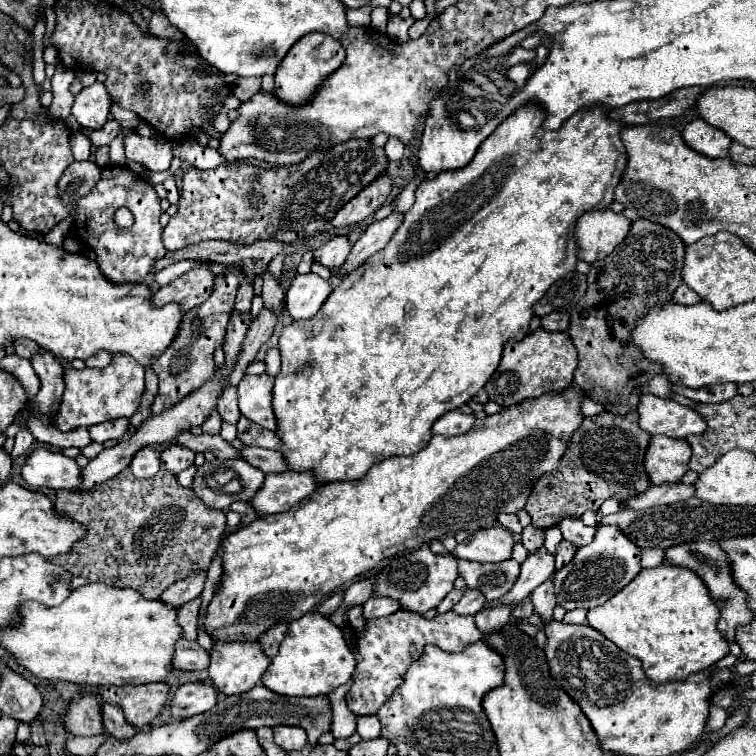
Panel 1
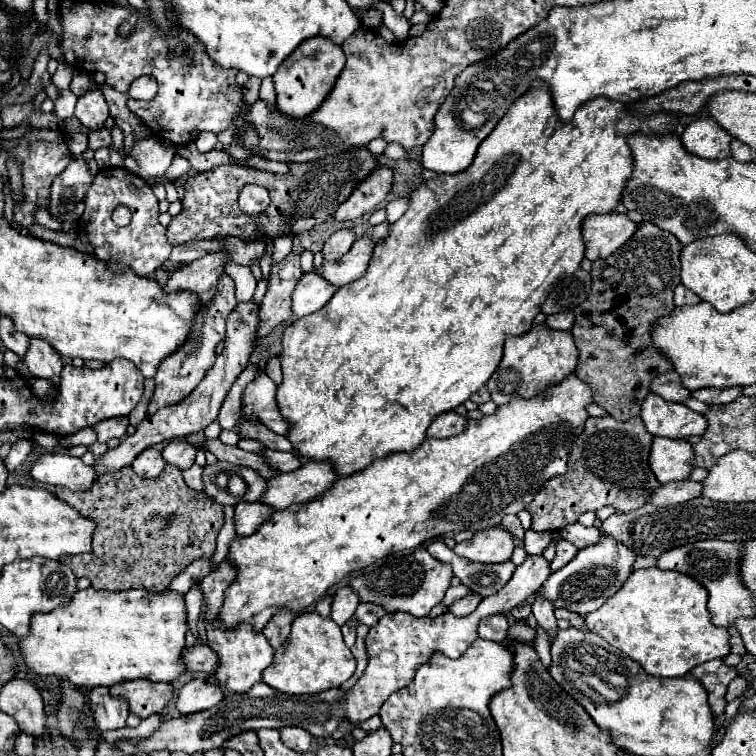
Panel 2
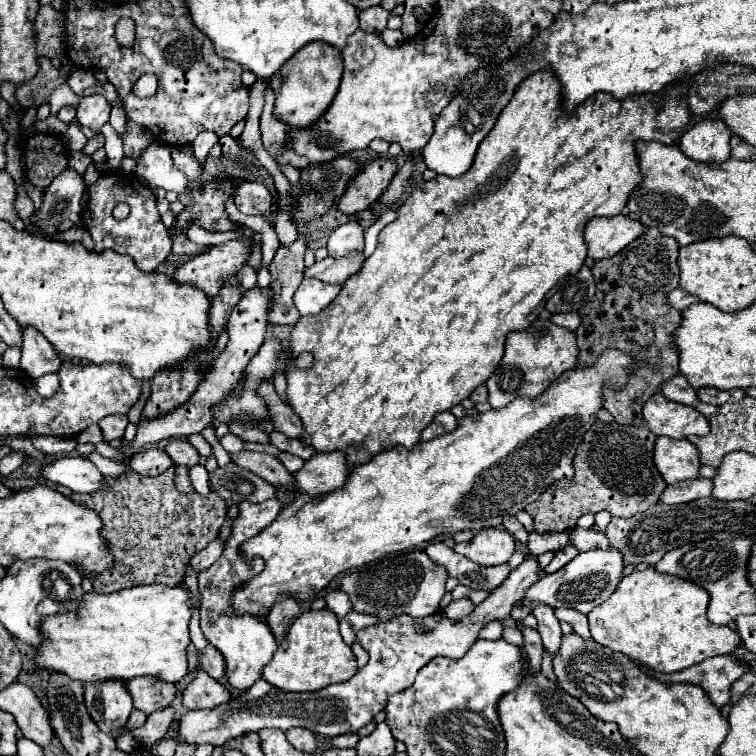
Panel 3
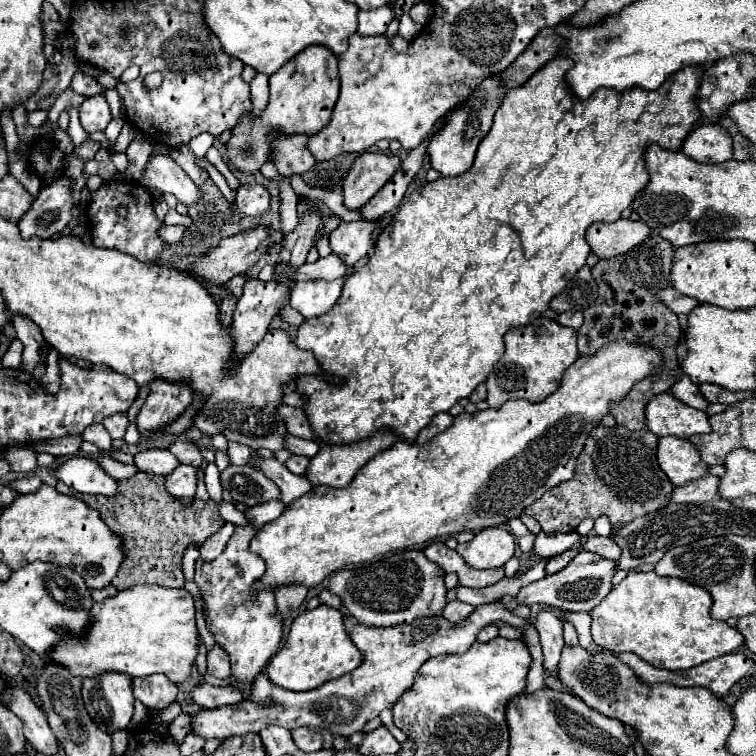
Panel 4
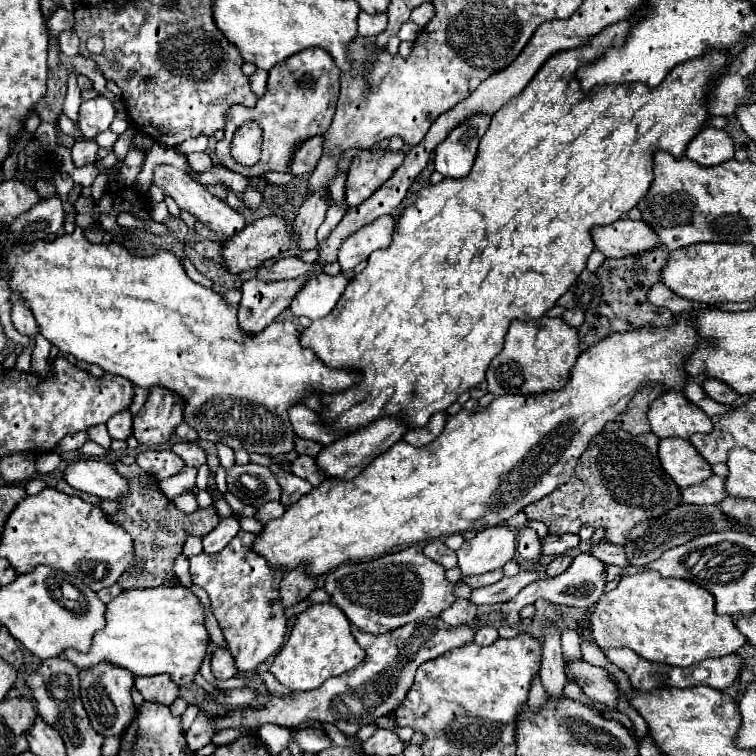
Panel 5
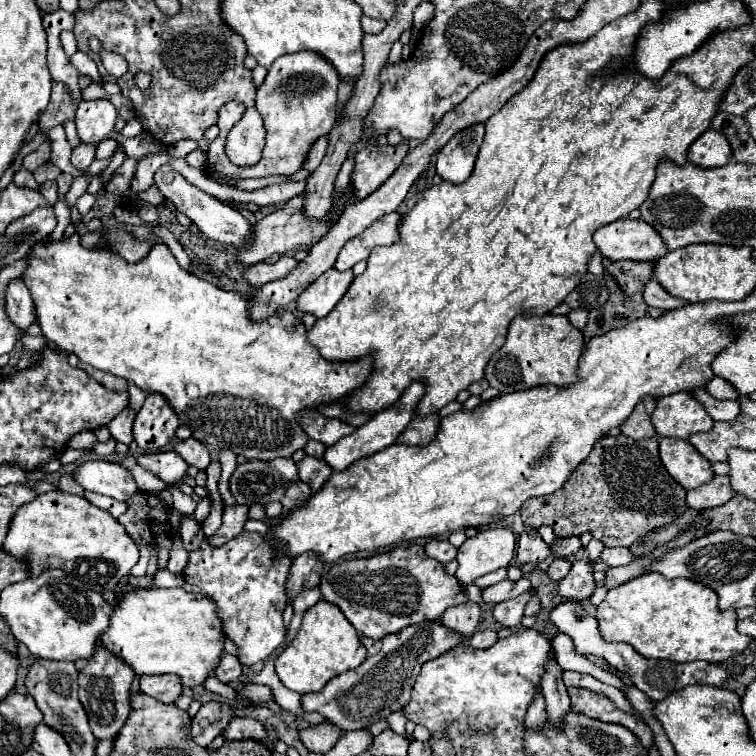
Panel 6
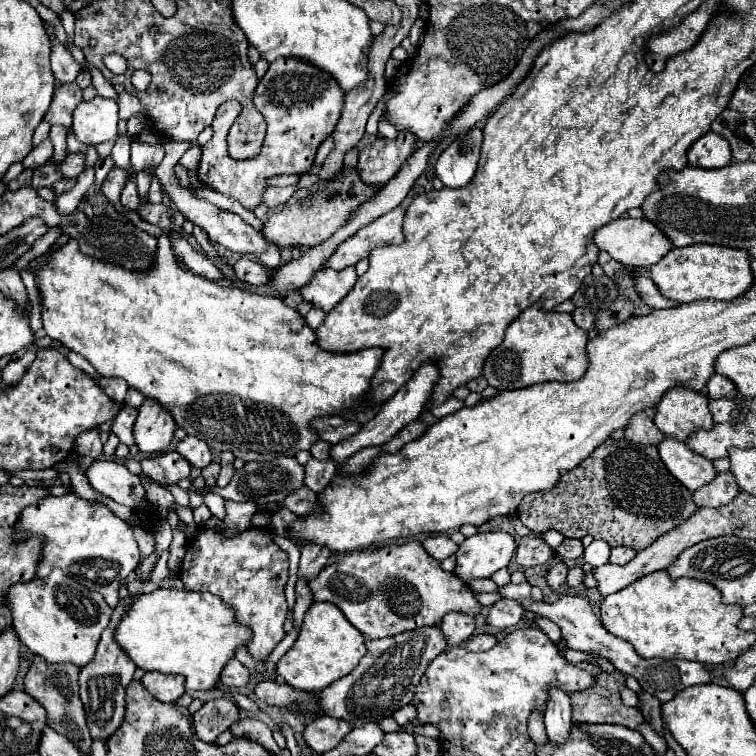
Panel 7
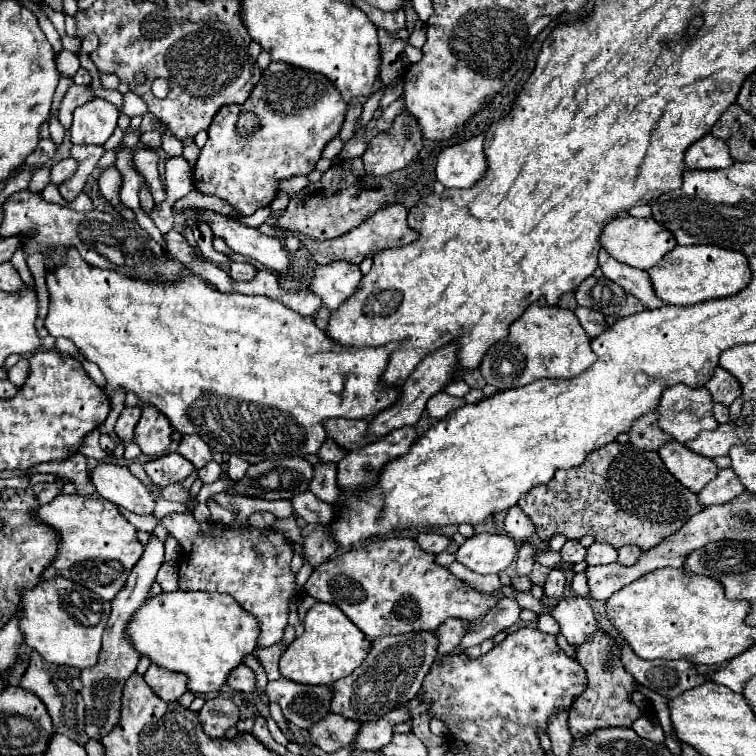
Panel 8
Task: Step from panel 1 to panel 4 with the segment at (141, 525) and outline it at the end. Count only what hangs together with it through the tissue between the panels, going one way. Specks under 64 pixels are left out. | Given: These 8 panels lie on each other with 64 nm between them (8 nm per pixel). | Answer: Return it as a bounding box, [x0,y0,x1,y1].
[78,472,224,590]

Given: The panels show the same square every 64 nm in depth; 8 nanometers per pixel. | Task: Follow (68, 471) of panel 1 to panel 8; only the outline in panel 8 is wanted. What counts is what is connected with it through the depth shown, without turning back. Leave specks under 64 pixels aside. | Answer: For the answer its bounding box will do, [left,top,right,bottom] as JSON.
[90,462,152,514]

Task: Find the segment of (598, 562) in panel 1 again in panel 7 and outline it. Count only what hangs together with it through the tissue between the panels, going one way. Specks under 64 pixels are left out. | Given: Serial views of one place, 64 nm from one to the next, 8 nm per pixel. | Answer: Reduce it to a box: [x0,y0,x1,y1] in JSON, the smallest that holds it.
[480,566,584,634]

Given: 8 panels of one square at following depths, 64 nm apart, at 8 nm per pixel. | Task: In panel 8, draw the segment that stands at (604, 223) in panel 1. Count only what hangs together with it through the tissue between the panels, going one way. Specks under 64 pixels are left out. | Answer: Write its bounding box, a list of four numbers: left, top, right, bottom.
[602,216,676,270]

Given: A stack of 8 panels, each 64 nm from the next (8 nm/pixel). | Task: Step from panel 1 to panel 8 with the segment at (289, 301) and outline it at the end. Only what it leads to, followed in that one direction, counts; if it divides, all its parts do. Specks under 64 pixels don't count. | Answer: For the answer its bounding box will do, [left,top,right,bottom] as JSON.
[312,260,362,310]

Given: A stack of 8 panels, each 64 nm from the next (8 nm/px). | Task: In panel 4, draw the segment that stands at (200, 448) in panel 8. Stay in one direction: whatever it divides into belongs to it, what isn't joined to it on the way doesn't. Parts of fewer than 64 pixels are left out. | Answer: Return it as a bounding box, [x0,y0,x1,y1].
[168,442,204,468]

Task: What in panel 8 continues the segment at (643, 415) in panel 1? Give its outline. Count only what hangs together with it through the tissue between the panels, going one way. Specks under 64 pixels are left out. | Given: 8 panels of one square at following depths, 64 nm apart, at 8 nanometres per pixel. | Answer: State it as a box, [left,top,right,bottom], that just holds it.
[658,384,718,444]

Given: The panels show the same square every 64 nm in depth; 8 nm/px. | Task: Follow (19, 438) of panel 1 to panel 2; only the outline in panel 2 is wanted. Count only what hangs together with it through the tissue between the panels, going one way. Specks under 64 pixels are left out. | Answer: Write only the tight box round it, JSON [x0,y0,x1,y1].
[4,440,32,472]

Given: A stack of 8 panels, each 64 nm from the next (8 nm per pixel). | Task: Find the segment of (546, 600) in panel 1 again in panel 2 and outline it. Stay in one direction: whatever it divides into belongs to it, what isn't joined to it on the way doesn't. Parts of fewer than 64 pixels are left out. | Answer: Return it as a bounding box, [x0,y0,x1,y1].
[532,598,558,642]

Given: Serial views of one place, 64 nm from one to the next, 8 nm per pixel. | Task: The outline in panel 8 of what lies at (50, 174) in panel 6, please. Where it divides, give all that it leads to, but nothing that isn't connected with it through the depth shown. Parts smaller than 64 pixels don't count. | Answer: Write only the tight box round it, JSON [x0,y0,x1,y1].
[28,166,50,194]

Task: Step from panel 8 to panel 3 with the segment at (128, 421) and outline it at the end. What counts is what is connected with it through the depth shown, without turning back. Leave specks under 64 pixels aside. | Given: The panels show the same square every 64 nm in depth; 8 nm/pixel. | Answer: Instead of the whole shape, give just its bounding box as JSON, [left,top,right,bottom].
[98,414,128,442]

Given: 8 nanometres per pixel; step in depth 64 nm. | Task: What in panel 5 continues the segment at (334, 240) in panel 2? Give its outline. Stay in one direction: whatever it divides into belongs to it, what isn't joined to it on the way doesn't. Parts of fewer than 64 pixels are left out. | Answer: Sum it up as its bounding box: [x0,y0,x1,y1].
[338,216,394,272]

